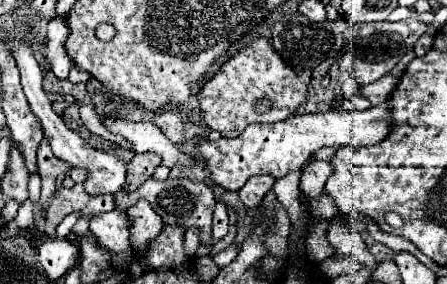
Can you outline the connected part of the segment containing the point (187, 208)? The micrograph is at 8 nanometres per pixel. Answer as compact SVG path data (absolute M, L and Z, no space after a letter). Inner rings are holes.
M167 178L165 182L155 182L147 180L143 182L137 190L133 192L115 192L115 210L125 212L134 205L138 199L144 198L151 204L151 208L161 214L163 224L175 224L175 226L185 226L185 228L197 228L199 230L199 242L207 244L211 242L211 214L217 204L213 190L209 184L199 182L199 180L189 180L189 178Z

